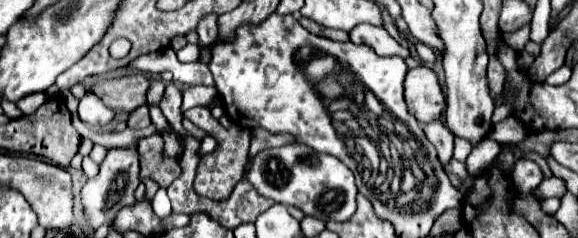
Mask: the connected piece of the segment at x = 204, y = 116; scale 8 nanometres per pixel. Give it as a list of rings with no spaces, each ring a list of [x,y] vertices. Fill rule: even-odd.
[[[194,107],[188,109],[188,113],[184,113],[184,117],[188,117],[196,127],[200,127],[202,131],[206,131],[210,137],[216,139],[216,149],[208,155],[204,155],[200,159],[200,165],[196,169],[196,179],[194,179],[194,191],[202,197],[210,197],[216,201],[228,199],[236,187],[236,183],[242,179],[246,161],[248,161],[248,145],[250,145],[250,131],[236,125],[232,129],[224,129],[212,115],[210,109],[206,107]]]

